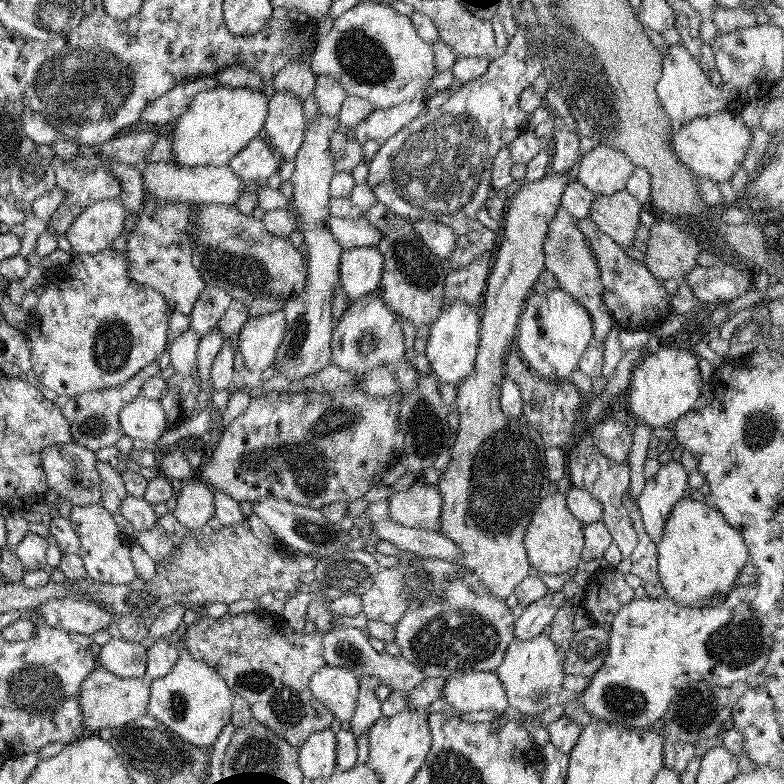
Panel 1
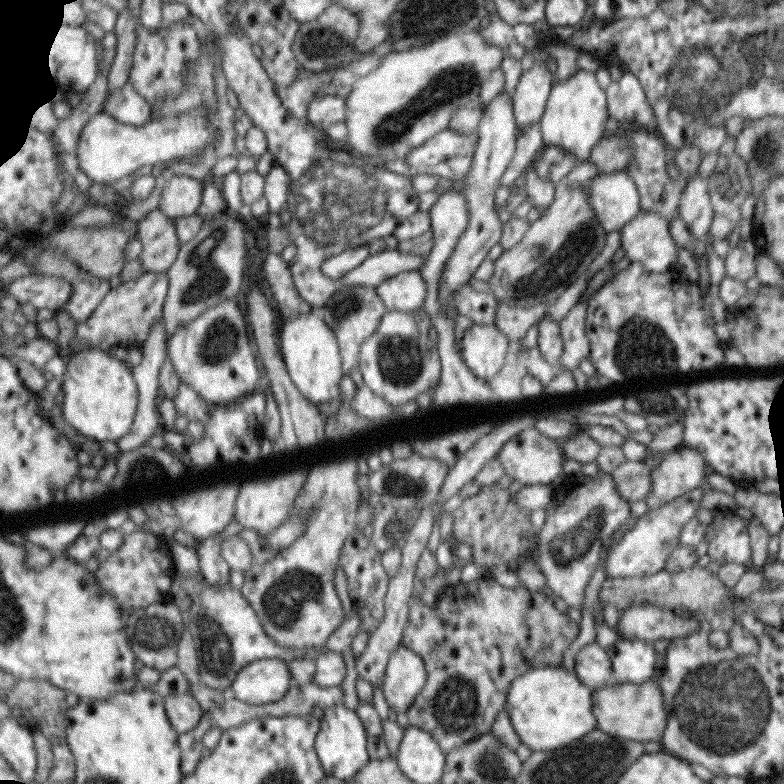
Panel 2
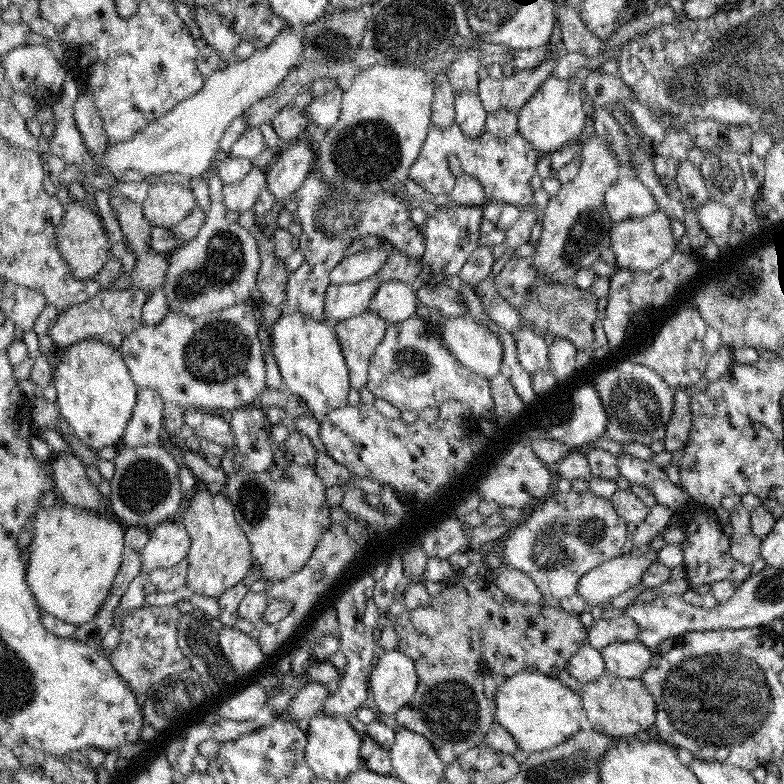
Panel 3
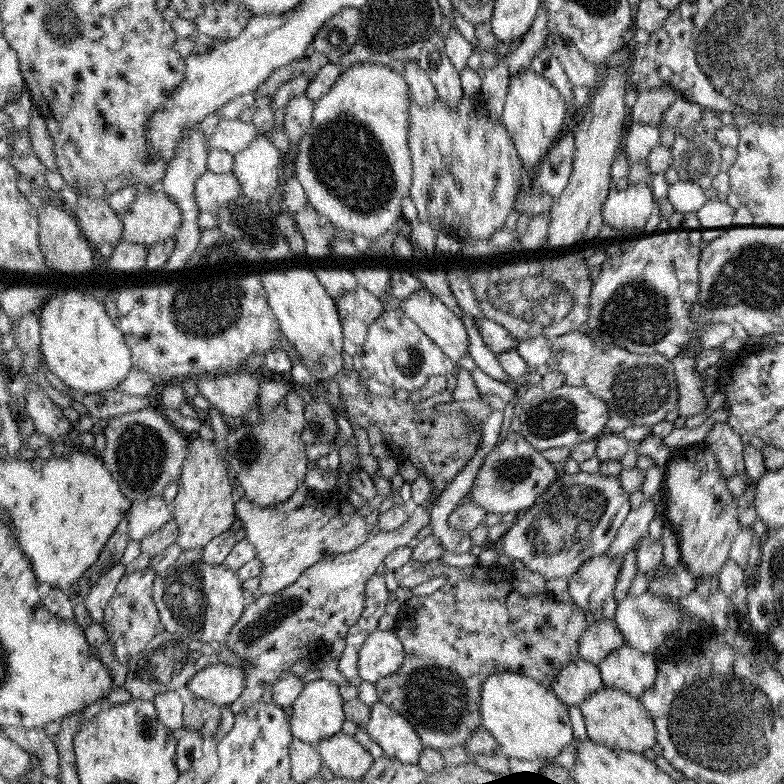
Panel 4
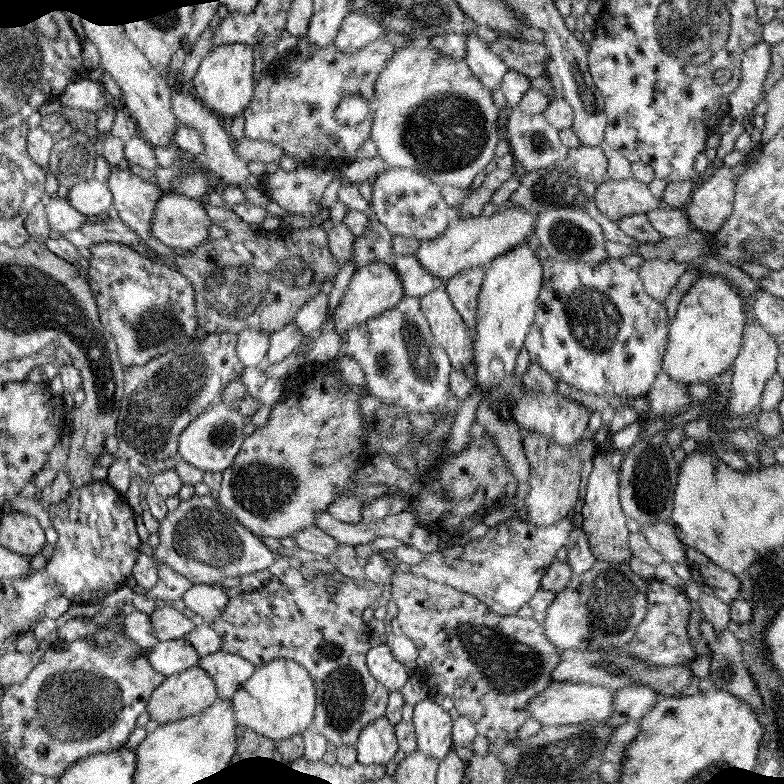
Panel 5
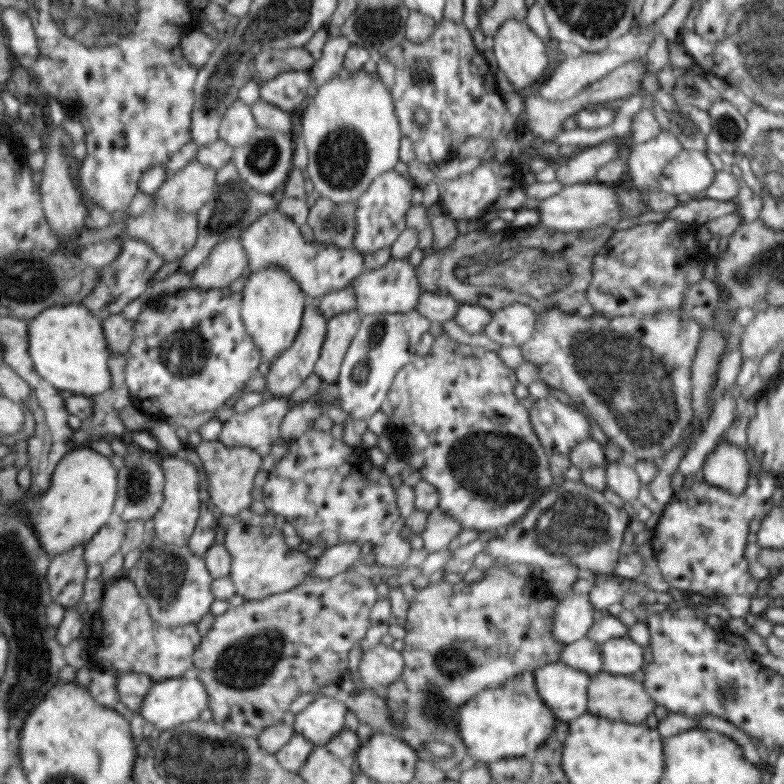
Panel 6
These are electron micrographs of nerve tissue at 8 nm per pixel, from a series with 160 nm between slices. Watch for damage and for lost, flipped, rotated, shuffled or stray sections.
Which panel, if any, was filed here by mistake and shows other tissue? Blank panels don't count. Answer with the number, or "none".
none

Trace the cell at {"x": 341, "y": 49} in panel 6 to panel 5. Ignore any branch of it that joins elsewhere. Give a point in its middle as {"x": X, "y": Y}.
{"x": 487, "y": 66}

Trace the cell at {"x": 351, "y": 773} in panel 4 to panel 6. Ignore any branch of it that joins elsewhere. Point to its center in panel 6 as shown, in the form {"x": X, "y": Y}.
{"x": 322, "y": 772}

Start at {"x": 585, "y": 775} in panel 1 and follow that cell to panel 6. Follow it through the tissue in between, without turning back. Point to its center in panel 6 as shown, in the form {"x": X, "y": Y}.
{"x": 77, "y": 758}

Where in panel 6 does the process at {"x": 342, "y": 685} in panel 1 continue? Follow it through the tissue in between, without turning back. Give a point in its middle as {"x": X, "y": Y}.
{"x": 381, "y": 666}

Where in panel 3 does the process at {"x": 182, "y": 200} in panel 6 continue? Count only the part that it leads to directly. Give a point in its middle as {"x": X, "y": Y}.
{"x": 240, "y": 198}

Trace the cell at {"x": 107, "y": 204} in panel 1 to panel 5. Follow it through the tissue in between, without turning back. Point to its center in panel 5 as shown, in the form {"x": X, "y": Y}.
{"x": 181, "y": 223}

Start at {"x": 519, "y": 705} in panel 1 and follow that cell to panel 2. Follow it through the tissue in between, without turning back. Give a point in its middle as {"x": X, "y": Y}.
{"x": 226, "y": 634}

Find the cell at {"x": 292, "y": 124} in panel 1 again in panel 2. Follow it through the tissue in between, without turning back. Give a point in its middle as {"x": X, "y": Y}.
{"x": 533, "y": 90}

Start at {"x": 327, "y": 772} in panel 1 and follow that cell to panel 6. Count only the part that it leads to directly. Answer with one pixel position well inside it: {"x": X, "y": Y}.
{"x": 387, "y": 759}

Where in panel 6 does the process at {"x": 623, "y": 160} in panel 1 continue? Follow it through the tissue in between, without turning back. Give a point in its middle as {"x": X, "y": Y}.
{"x": 173, "y": 235}

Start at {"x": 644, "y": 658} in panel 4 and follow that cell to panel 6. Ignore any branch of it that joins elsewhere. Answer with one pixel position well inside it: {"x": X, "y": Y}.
{"x": 620, "y": 655}

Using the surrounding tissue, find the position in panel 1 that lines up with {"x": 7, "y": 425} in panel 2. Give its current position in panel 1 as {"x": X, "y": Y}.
{"x": 756, "y": 409}

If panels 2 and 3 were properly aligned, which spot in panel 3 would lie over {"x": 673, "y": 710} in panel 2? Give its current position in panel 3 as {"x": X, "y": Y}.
{"x": 671, "y": 705}

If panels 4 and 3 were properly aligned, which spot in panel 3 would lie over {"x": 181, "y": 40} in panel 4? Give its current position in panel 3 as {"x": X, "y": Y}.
{"x": 208, "y": 45}

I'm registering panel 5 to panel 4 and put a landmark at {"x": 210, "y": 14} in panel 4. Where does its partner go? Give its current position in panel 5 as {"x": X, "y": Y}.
{"x": 565, "y": 2}

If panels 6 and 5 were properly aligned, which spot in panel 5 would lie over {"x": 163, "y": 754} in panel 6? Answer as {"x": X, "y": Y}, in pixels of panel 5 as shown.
{"x": 608, "y": 752}

